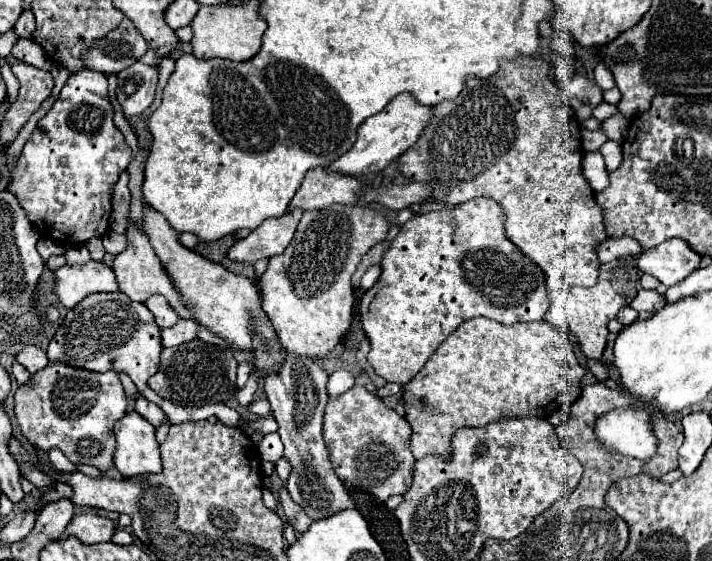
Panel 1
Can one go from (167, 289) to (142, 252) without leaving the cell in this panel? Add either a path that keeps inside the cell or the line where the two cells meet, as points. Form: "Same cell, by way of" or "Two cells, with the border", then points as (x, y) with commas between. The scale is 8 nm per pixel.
Same cell, by way of (154, 271)

